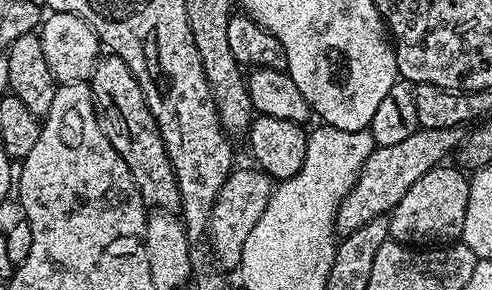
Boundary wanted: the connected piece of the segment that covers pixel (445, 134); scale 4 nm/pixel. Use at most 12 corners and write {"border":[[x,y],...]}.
{"border":[[422,128],[376,147],[337,211],[348,233],[391,212],[465,139]]}

